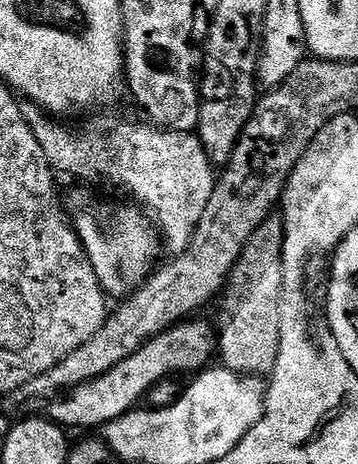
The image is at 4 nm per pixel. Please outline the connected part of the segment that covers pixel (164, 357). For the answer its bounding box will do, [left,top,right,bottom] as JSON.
[46,320,218,428]

